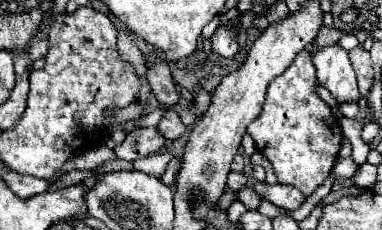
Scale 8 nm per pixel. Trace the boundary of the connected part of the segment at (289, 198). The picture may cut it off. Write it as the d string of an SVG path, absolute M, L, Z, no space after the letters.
M255 182L253 190L267 202L275 204L277 208L285 210L297 210L305 200L295 186L285 186L285 184L267 184L267 182Z

